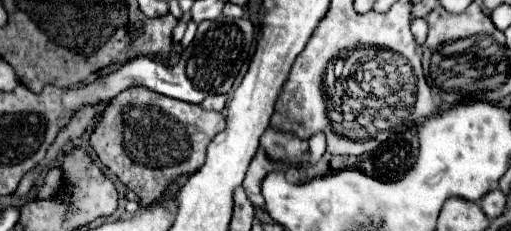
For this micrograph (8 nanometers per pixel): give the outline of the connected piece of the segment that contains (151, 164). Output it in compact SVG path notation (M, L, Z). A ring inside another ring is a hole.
M130 87L118 93L110 105L104 109L100 123L90 135L90 145L98 159L136 195L140 195L142 205L152 205L172 187L172 183L186 175L196 173L206 161L206 147L226 127L226 119L218 111L206 111L202 105L174 101L170 97L158 95L146 87Z

